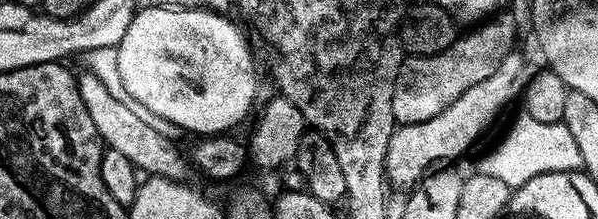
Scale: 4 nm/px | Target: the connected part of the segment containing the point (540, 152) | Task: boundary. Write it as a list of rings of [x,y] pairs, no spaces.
[[[524,111],[519,115],[513,123],[517,134],[507,134],[501,141],[501,150],[498,153],[489,153],[482,159],[480,173],[491,175],[491,179],[524,183],[531,177],[538,177],[540,173],[572,173],[582,168],[579,146],[564,123],[548,125],[536,122]]]

